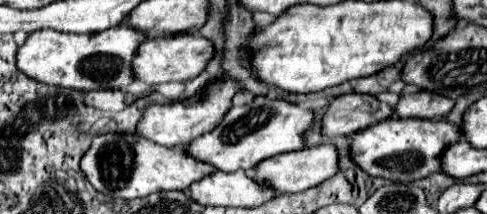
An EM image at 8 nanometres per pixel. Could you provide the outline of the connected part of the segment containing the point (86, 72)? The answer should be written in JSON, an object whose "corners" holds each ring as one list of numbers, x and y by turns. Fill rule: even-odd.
{"corners":[[115,26,97,34,37,30,27,36,23,46,17,48,17,70,43,84,55,84,73,90,111,90,133,82,133,72,129,66,145,38,145,32,133,30,129,26]]}

